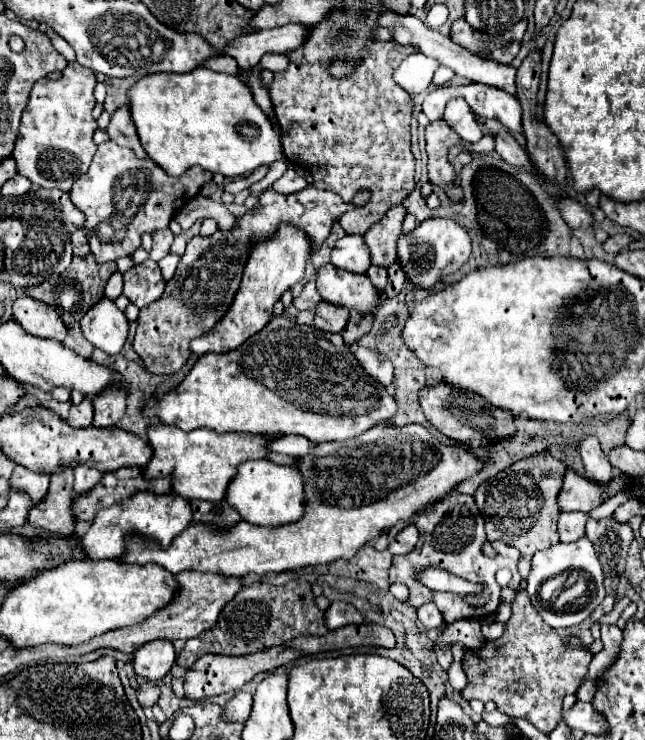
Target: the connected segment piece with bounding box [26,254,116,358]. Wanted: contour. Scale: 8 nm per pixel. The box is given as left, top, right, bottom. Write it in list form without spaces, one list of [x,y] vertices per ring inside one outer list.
[[[88,254],[88,256],[84,256],[84,258],[74,256],[70,268],[68,268],[64,274],[56,274],[56,276],[52,276],[50,280],[46,280],[44,284],[26,290],[28,296],[38,298],[38,300],[44,300],[44,302],[48,302],[48,304],[52,304],[52,306],[56,306],[56,308],[60,310],[62,320],[64,320],[64,324],[66,324],[66,328],[68,328],[68,336],[66,336],[66,340],[64,340],[62,344],[64,344],[66,348],[74,350],[76,354],[84,356],[84,358],[90,358],[94,346],[82,336],[82,332],[80,332],[80,320],[82,320],[82,316],[84,316],[84,312],[86,312],[88,308],[92,308],[98,300],[104,298],[104,286],[106,286],[108,278],[110,278],[114,272],[116,272],[116,262],[98,264],[92,254]]]

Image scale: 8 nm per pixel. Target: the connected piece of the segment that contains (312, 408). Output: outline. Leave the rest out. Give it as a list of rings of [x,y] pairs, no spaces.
[[[276,316],[264,330],[250,336],[246,344],[226,354],[200,356],[184,382],[164,394],[160,400],[146,404],[142,410],[146,418],[158,418],[162,424],[174,424],[182,430],[208,428],[220,434],[254,434],[254,436],[286,436],[298,434],[312,442],[346,440],[384,424],[396,414],[396,400],[386,386],[372,380],[358,364],[352,348],[340,334],[316,330],[314,326],[300,326],[284,316]]]

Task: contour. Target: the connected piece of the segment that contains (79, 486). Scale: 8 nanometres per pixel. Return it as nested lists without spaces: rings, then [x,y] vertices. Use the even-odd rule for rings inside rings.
[[[76,466],[74,468],[74,492],[86,494],[96,486],[96,482],[102,478],[102,472],[88,466]]]

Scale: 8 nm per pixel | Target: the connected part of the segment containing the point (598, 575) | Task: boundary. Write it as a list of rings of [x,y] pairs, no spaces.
[[[580,538],[578,542],[572,544],[554,544],[542,552],[536,552],[532,558],[532,570],[528,576],[528,586],[526,592],[532,598],[534,608],[546,618],[550,616],[550,612],[540,604],[538,598],[538,588],[546,578],[552,578],[556,574],[562,572],[572,572],[572,570],[584,570],[592,576],[596,590],[598,590],[598,598],[604,596],[604,574],[598,562],[598,556],[594,552],[594,546],[588,538]]]

